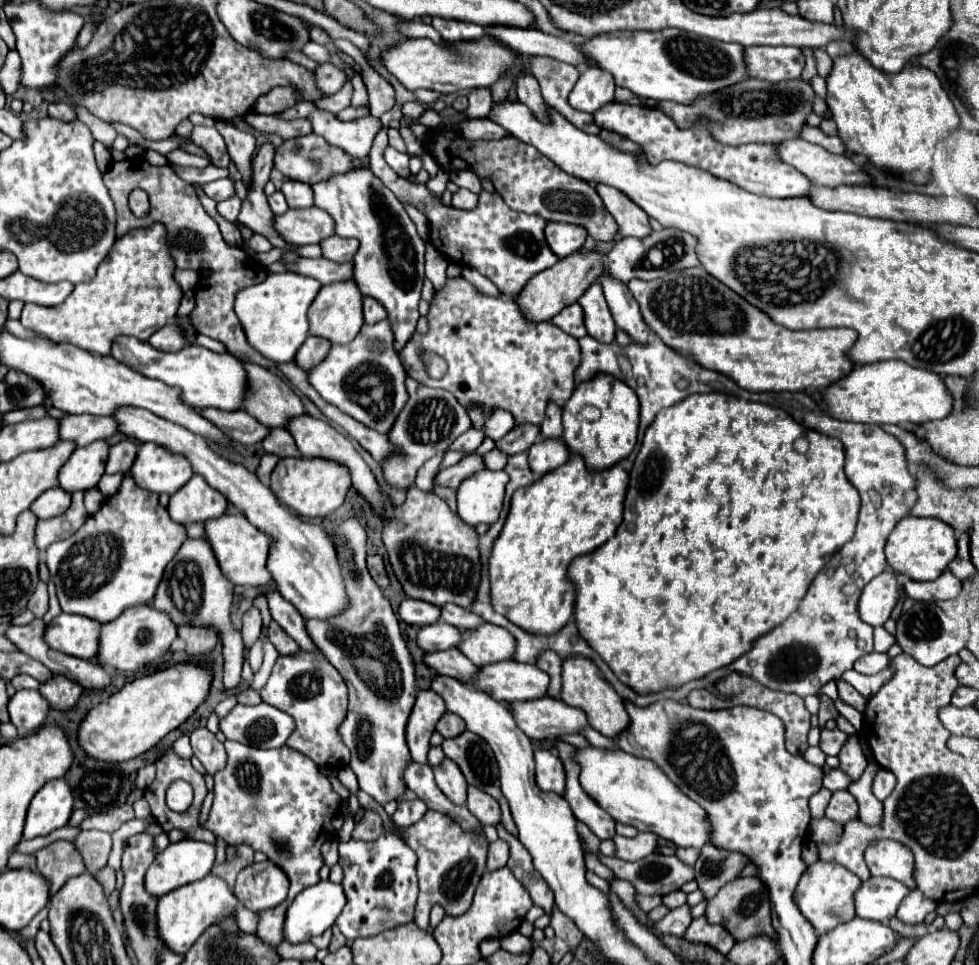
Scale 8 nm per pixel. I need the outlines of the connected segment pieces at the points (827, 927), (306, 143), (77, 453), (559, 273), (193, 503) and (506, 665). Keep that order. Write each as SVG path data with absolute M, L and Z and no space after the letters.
M815 861L805 869L795 889L795 903L807 921L815 927L817 935L825 935L841 923L847 923L855 917L855 893L863 881L853 875L849 869L833 861Z
M311 133L305 137L295 137L295 139L283 141L283 145L277 147L277 151L275 151L273 167L289 179L297 179L297 181L305 181L305 183L313 185L317 181L329 179L333 173L337 175L337 173L345 173L345 171L353 169L353 163L339 147L333 147L333 145L325 143L325 139L321 139L319 135Z
M105 441L91 443L87 447L77 447L67 463L59 469L59 487L67 493L85 491L89 487L97 487L107 459L109 445Z
M573 253L567 259L559 259L553 267L531 277L523 291L517 295L517 305L523 317L531 323L543 323L553 319L563 307L575 303L585 293L585 289L599 279L603 269L605 261L599 253Z
M193 475L177 493L171 495L167 511L175 523L187 525L221 517L227 505L229 501L219 491L209 487L199 475Z
M509 659L483 667L477 673L475 689L485 691L495 701L531 701L547 695L549 675L533 663Z

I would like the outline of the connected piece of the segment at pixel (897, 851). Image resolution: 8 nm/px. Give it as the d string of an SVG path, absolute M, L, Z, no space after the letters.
M877 839L869 843L865 849L865 863L875 877L881 875L897 879L909 889L917 887L913 883L913 853L897 841Z

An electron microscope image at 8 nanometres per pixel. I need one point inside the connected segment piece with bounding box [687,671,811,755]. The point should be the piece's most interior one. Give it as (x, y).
(735, 689)

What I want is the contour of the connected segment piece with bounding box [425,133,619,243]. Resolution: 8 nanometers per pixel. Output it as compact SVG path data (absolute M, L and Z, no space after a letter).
M431 133L425 145L445 171L451 173L469 167L479 177L489 177L505 203L515 211L535 213L545 221L579 225L587 229L595 241L615 243L619 239L619 227L613 215L605 211L601 197L587 181L565 173L535 147L529 147L515 137L505 137L501 141L467 141L459 133Z

